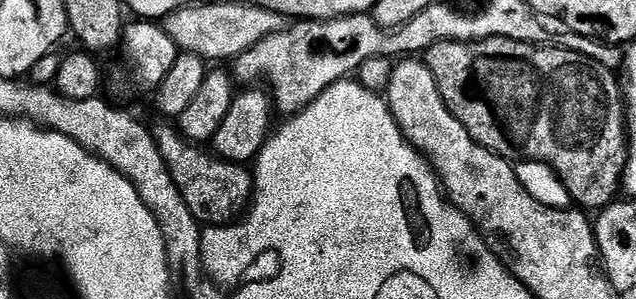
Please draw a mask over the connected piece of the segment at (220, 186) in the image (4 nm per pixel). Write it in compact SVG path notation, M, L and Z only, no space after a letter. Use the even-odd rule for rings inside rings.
M161 122L152 127L156 149L160 149L160 157L164 157L164 165L176 189L180 189L180 197L184 197L184 205L188 205L192 217L199 224L216 227L239 222L252 202L254 176L251 168L215 157L209 150L185 139L177 126Z

